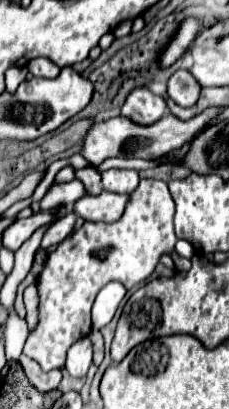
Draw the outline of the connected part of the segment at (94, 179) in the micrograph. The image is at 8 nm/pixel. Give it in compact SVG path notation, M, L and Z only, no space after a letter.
M89 167L89 169L77 169L75 175L77 175L77 179L81 179L85 183L87 193L91 193L91 195L101 193L101 175L93 167Z

